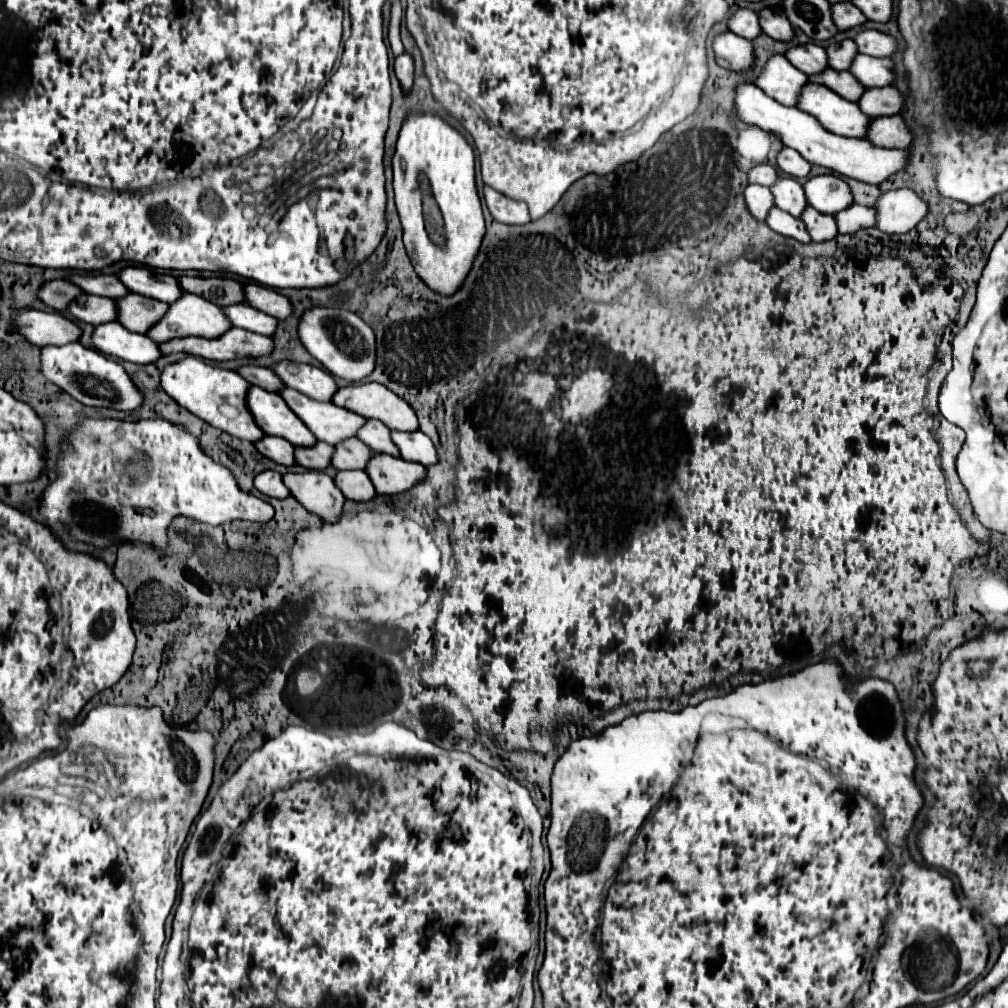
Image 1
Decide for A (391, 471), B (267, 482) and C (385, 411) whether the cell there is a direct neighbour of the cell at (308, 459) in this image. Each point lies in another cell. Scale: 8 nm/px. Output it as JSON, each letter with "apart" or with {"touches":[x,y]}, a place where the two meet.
{"A":"apart","B":"apart","C":"apart"}

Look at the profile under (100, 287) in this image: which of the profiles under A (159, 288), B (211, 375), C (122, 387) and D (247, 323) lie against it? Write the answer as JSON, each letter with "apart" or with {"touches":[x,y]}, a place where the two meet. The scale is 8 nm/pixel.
{"A":{"touches":[123,283]},"B":"apart","C":"apart","D":"apart"}

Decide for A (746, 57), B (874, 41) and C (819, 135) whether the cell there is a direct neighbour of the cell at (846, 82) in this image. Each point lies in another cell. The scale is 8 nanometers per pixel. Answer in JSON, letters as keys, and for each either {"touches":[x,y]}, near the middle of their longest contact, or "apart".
{"A":"apart","B":"apart","C":"apart"}

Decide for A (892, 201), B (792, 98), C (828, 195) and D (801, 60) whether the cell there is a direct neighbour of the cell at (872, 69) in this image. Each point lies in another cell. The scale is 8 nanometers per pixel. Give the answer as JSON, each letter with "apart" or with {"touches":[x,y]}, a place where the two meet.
{"A":"apart","B":"apart","C":"apart","D":"apart"}

